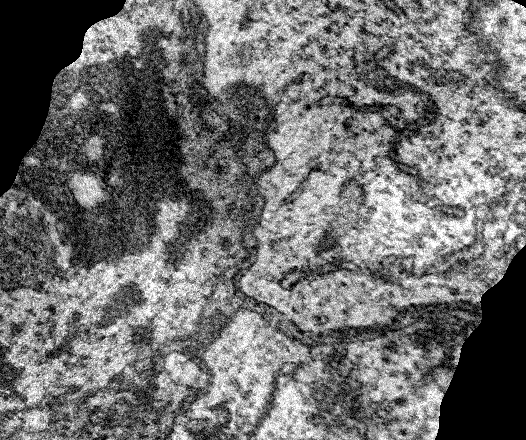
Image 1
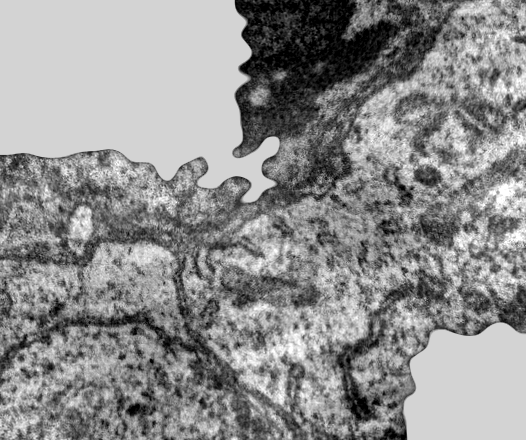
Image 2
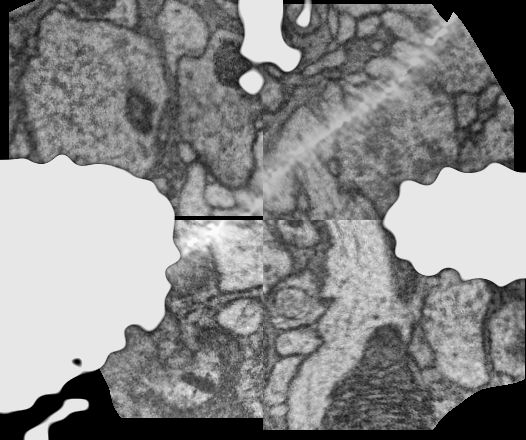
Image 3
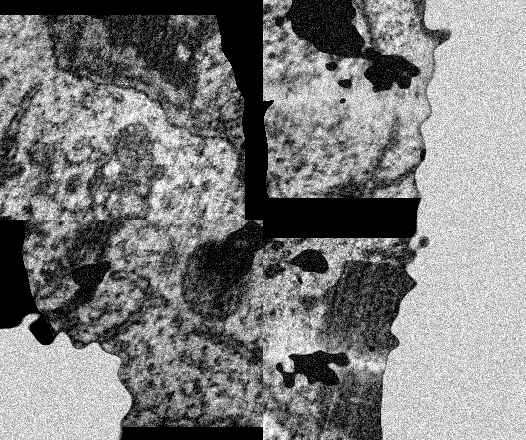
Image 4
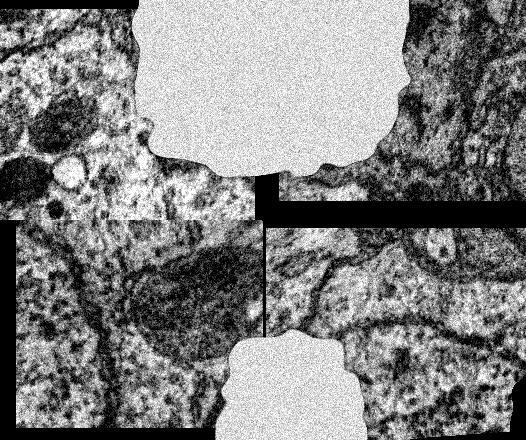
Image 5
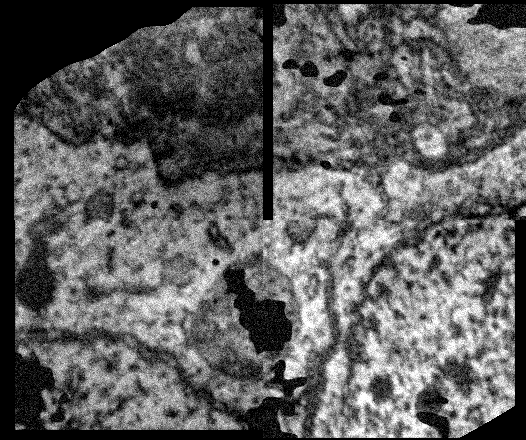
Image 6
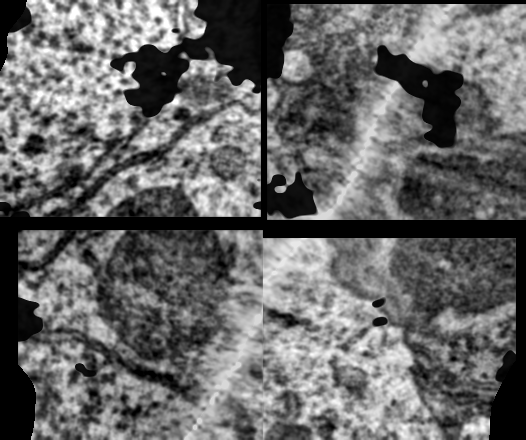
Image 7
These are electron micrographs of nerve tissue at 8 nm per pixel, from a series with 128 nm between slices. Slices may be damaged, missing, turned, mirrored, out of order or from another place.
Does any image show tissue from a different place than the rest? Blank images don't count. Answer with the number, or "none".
3

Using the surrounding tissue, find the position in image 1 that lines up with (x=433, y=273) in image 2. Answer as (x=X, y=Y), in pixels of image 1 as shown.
(x=389, y=98)

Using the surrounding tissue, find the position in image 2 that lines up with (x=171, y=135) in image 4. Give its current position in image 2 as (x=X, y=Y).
(x=425, y=66)

